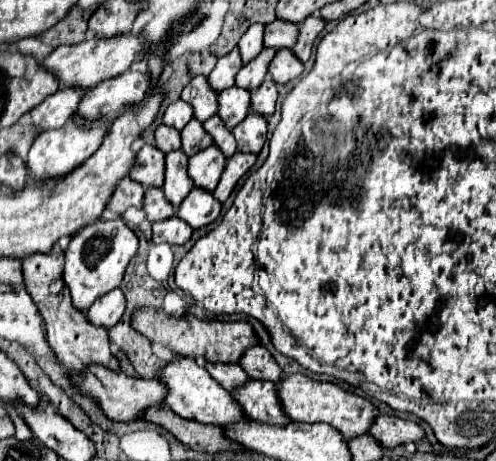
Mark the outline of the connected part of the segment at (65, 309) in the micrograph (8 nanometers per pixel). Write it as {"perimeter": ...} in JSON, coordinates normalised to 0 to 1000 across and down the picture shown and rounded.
{"perimeter":[[[111,529],[103,547],[91,551],[67,551],[46,564],[46,603],[54,616],[58,638],[67,642],[67,655],[75,659],[83,685],[95,703],[95,742],[107,755],[115,781],[147,807],[163,807],[163,798],[175,798],[179,790],[204,790],[220,803],[240,803],[240,781],[220,759],[220,720],[216,711],[179,703],[179,690],[171,677],[155,677],[147,668],[139,625],[131,625],[131,612],[123,603],[123,573],[127,568],[127,542]]]}

